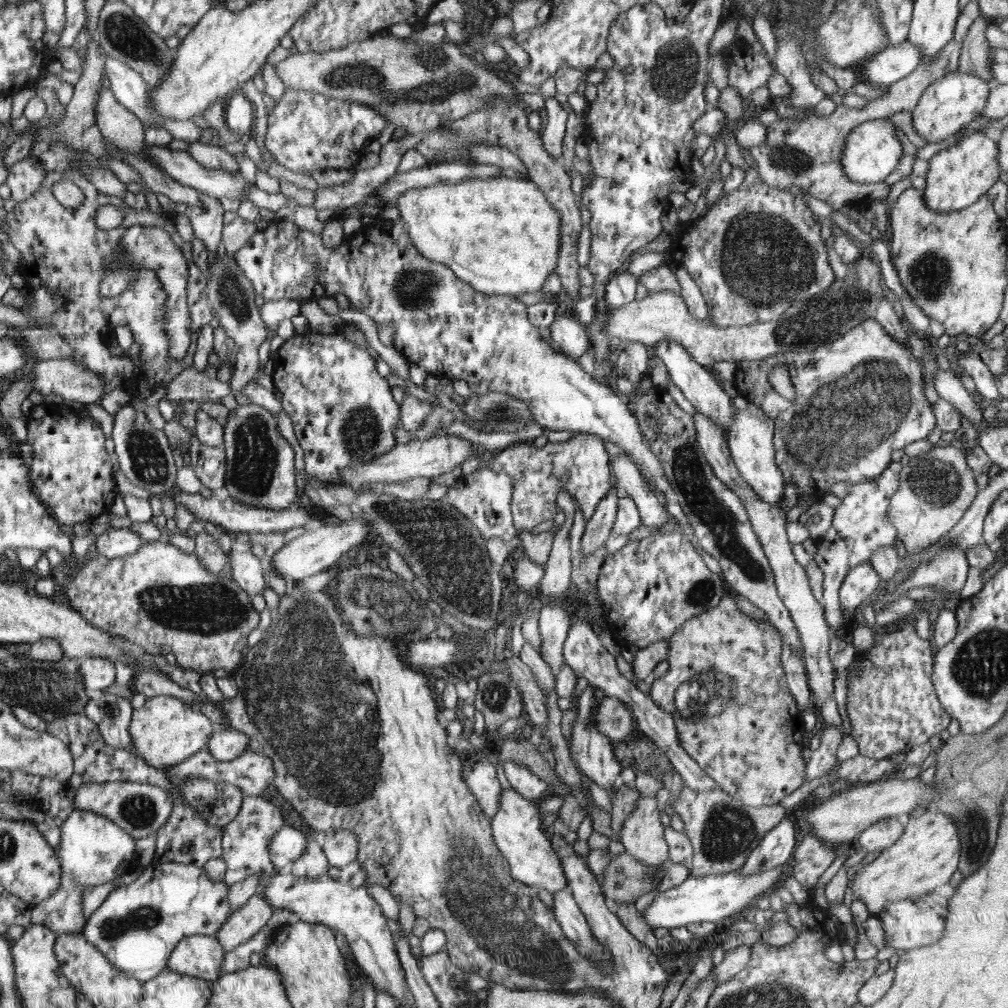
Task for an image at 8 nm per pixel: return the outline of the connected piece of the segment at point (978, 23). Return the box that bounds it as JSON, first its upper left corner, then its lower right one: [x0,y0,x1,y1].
[958,14,993,84]

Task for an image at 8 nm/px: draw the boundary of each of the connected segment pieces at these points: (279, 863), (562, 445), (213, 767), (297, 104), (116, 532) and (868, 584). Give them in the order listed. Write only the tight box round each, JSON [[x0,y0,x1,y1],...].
[[269,825,309,870],[489,432,612,532],[164,749,276,797],[264,90,388,173],[94,529,142,558],[839,562,880,612]]

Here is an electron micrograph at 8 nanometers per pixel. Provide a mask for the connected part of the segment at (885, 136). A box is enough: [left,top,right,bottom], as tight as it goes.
[841,118,902,183]

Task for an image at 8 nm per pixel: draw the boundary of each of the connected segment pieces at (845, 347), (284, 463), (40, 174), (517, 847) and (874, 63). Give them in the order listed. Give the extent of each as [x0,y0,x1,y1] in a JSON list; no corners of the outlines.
[[733,318,937,500],[223,404,295,509],[5,157,47,202],[492,789,568,895],[864,39,923,88]]

